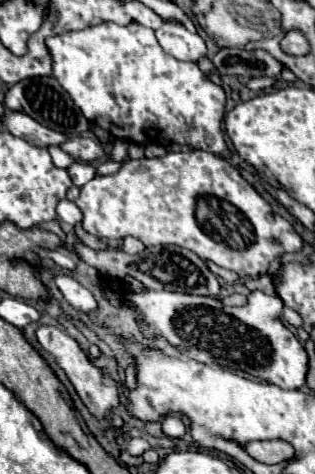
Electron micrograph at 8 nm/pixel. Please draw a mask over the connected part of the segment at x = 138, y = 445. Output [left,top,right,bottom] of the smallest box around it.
[127,438,149,456]

